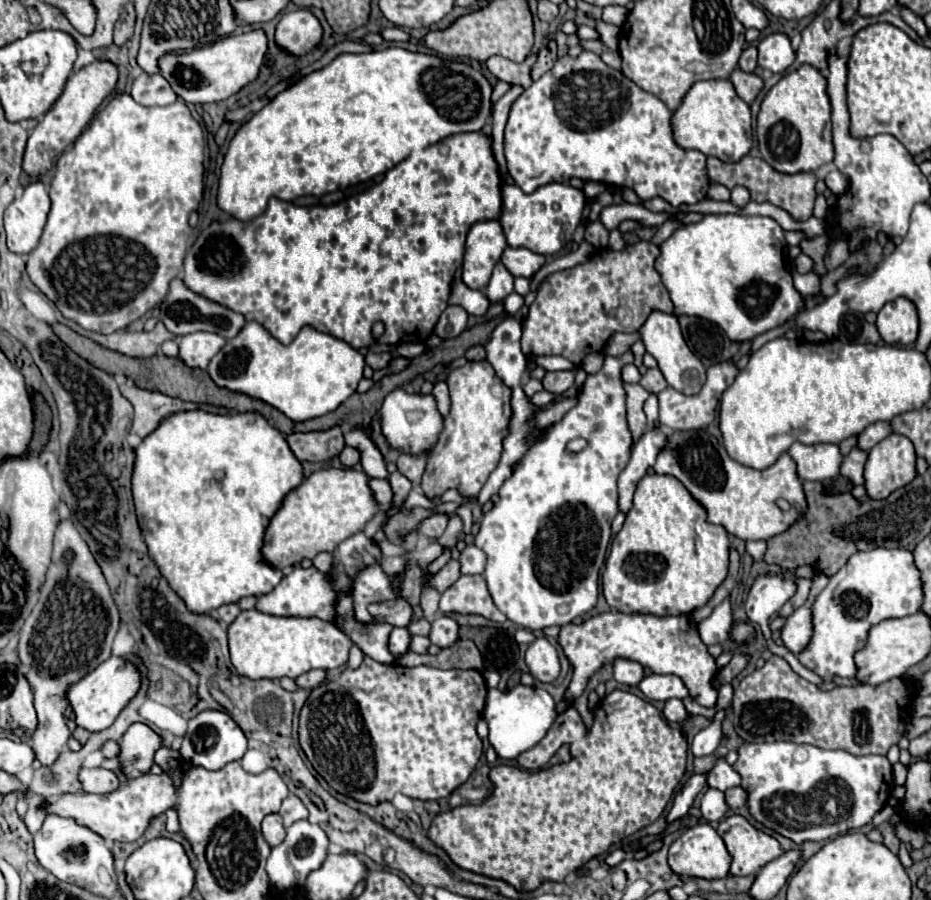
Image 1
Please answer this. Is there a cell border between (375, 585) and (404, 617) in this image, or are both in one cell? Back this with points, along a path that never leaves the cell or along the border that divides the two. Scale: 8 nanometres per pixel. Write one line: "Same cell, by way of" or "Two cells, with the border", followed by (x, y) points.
Two cells, with the border (375, 622), (374, 617), (370, 614), (370, 611), (368, 610), (370, 604), (383, 604), (384, 602), (395, 600), (396, 598), (401, 597)

